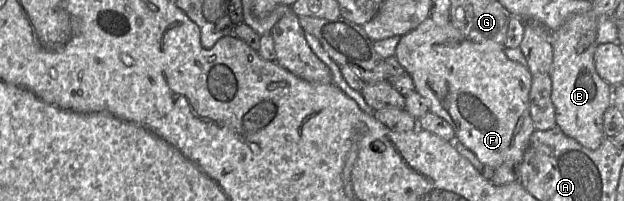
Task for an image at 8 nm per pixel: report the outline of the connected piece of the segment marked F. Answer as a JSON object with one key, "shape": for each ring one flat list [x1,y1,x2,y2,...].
{"shape":[[428,17,415,29,400,38,395,51,395,57,412,78,415,85,415,91,429,101,430,111,445,119,453,127,456,137,455,142,461,142,471,150,482,163,493,168,497,168,503,163,519,164,523,159,526,148,528,147,530,137,535,131,529,109,529,92,532,85,533,75,527,67,510,60,506,56,504,49,505,46,495,43,482,44,473,42,455,28,451,22,447,25,439,25]]}

